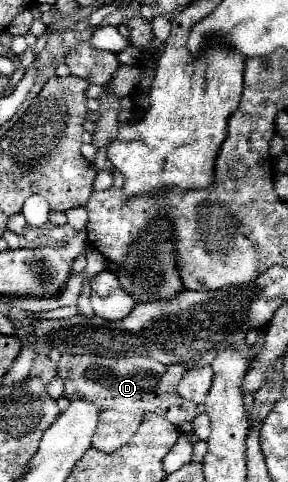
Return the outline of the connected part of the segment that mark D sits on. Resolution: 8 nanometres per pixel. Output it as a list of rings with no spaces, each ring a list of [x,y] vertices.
[[[63,354],[57,376],[65,380],[65,398],[85,398],[99,406],[99,424],[93,434],[93,448],[113,452],[121,448],[139,428],[145,414],[153,412],[179,426],[197,416],[197,404],[177,394],[177,384],[187,370],[181,364],[165,366],[153,358],[103,358]]]

